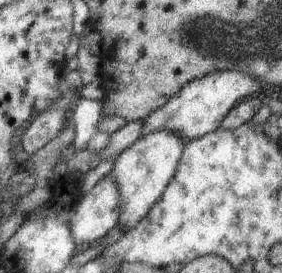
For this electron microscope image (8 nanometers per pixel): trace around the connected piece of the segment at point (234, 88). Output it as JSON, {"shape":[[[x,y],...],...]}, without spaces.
{"shape":[[[218,71],[208,73],[185,84],[162,108],[155,110],[144,120],[141,136],[156,131],[173,131],[184,143],[218,130],[224,117],[234,106],[253,92],[259,92],[261,84],[245,71]]]}

